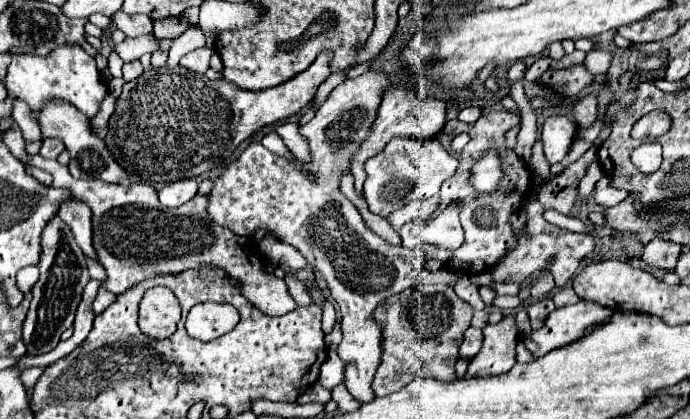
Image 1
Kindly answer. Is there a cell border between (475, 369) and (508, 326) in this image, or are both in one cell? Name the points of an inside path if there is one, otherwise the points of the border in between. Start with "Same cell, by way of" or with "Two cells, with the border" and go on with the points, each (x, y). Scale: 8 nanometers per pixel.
Same cell, by way of (488, 361)

